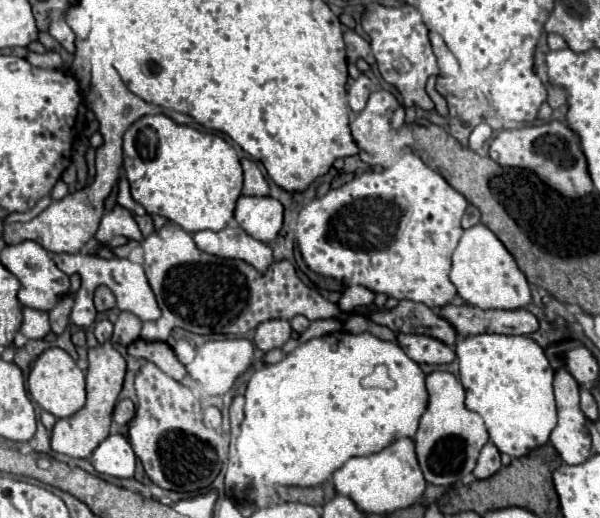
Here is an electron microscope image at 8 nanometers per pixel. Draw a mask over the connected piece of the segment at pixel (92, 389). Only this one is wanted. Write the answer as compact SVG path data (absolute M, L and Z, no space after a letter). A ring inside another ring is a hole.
M106 341L104 345L98 345L94 349L88 349L86 403L72 417L64 417L64 419L56 421L56 425L52 429L52 437L50 437L52 451L68 455L68 457L80 457L80 459L88 459L90 457L90 453L98 447L98 443L104 441L110 435L112 411L114 411L116 399L120 395L122 383L124 383L124 373L126 373L126 361L112 347L110 341Z

